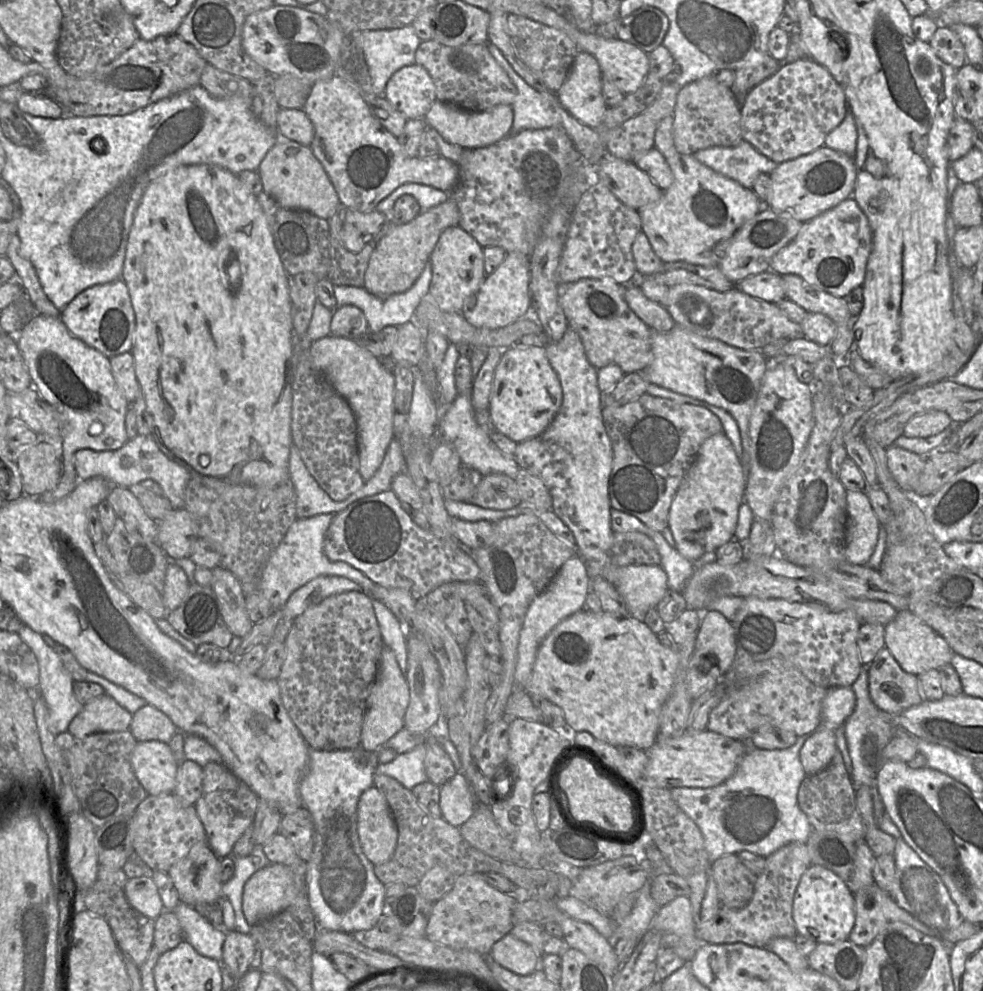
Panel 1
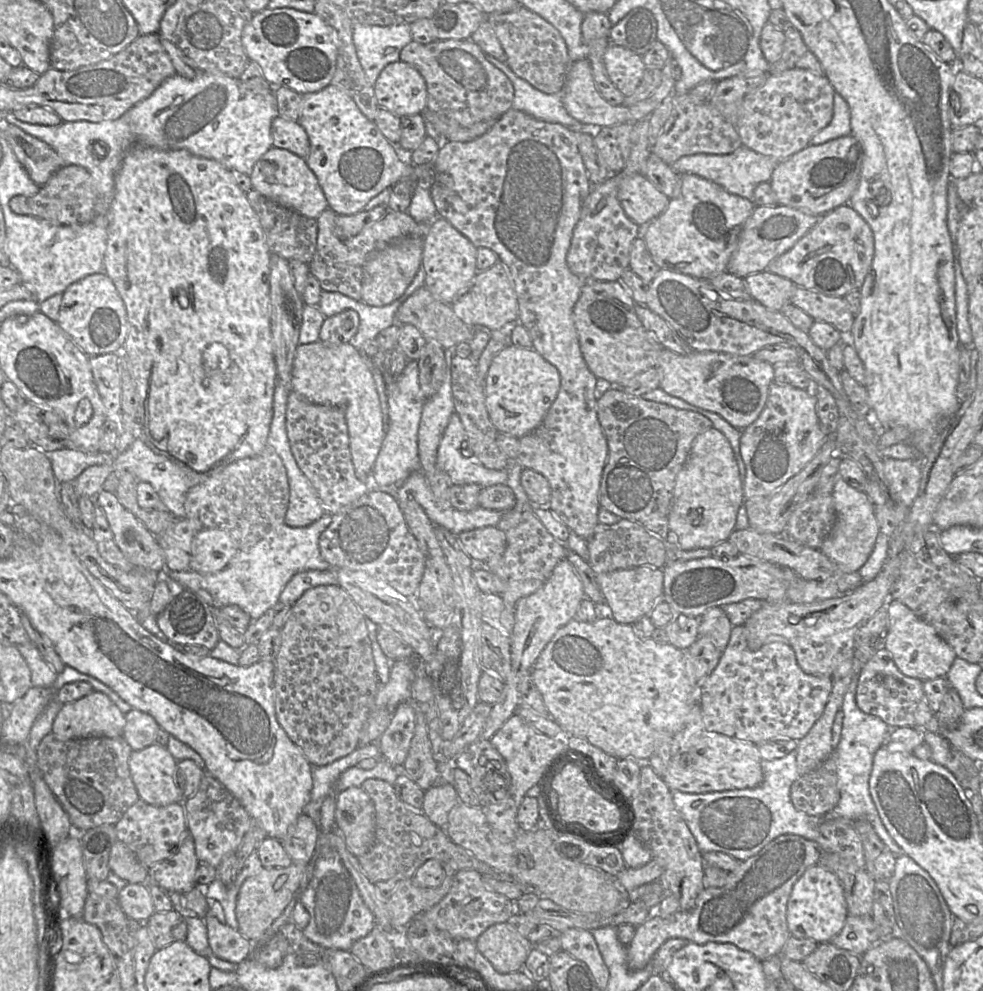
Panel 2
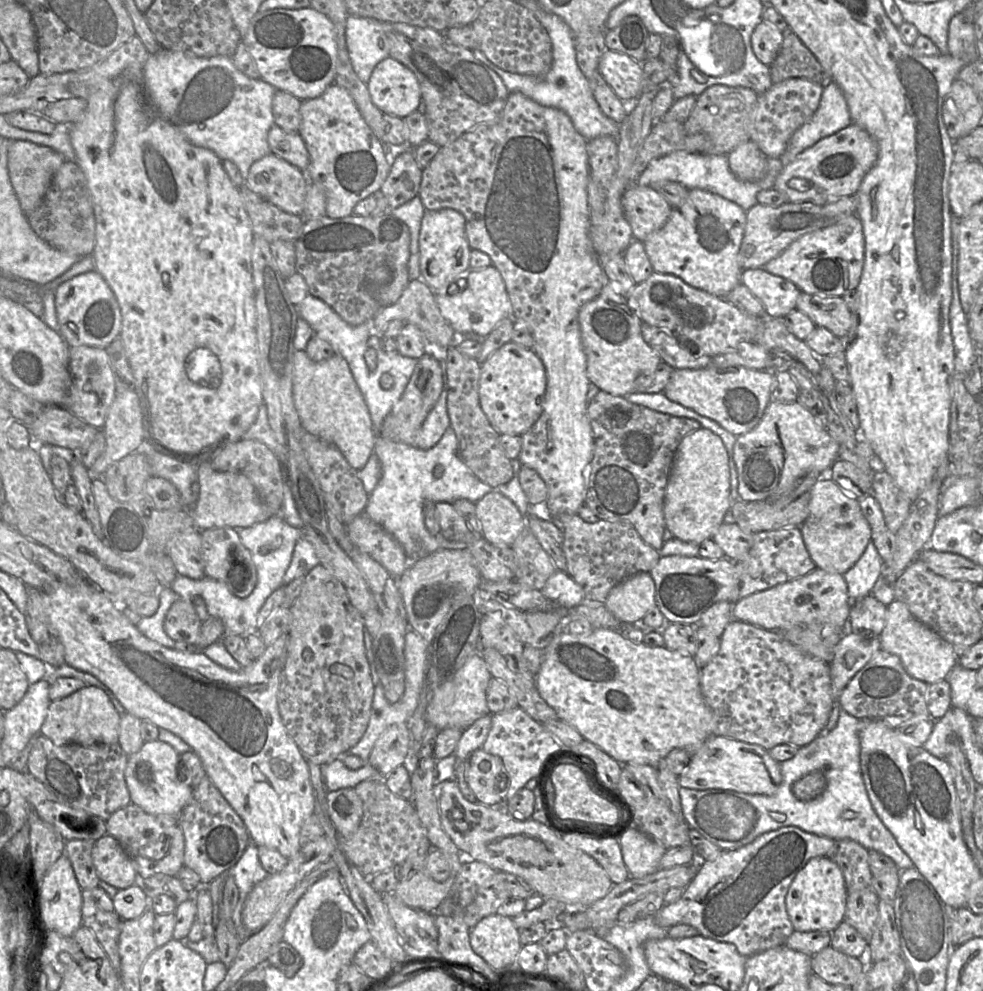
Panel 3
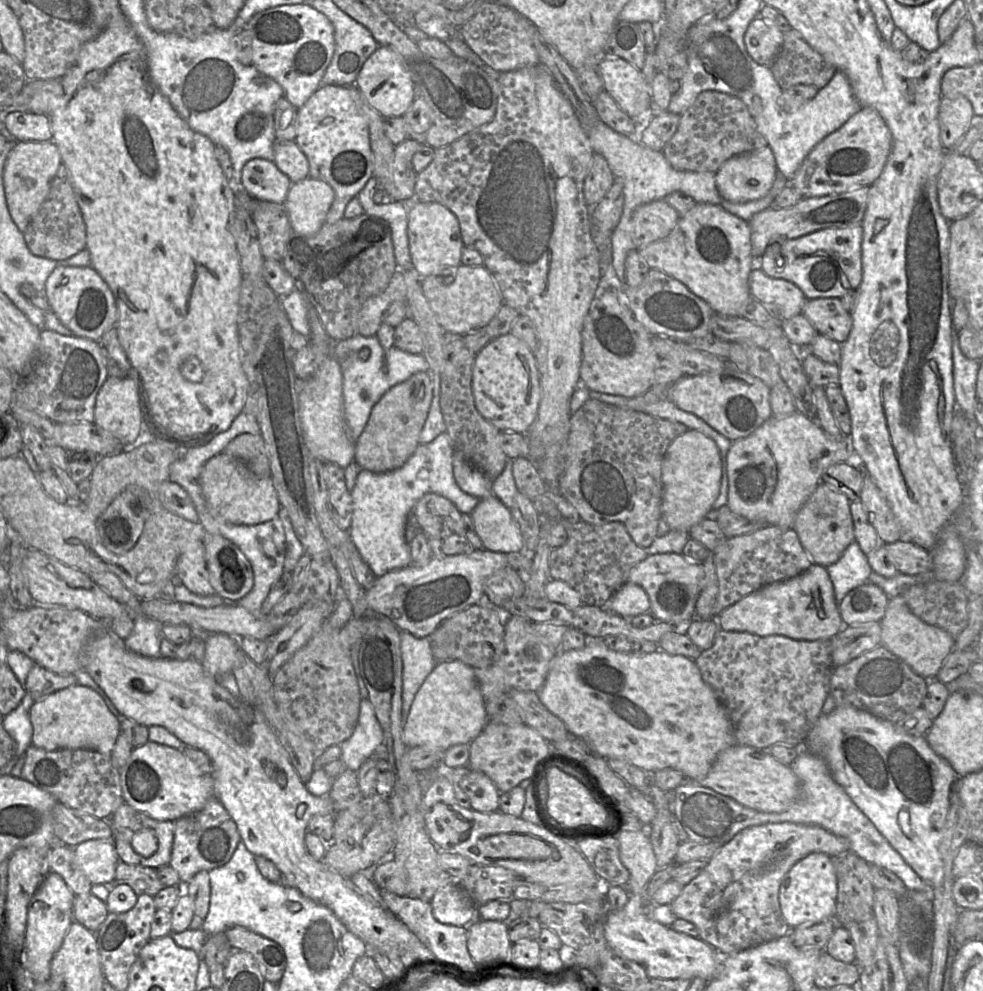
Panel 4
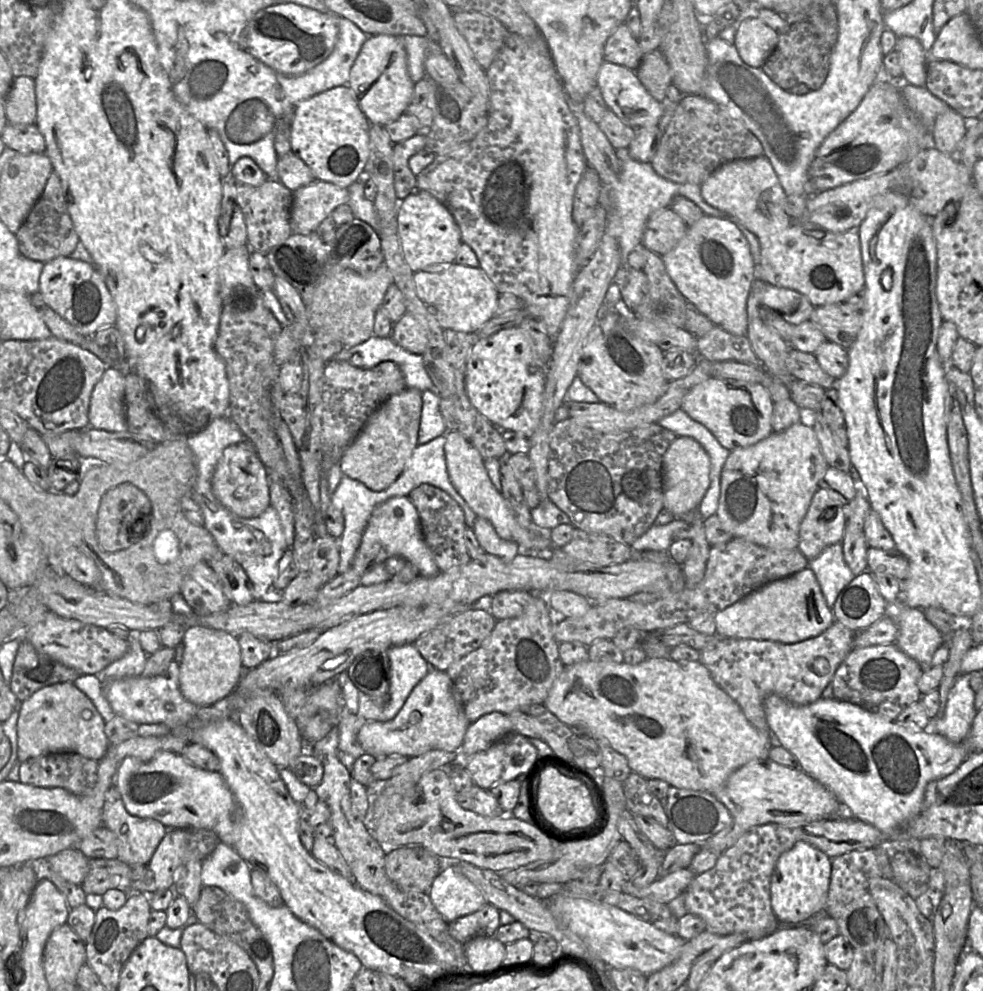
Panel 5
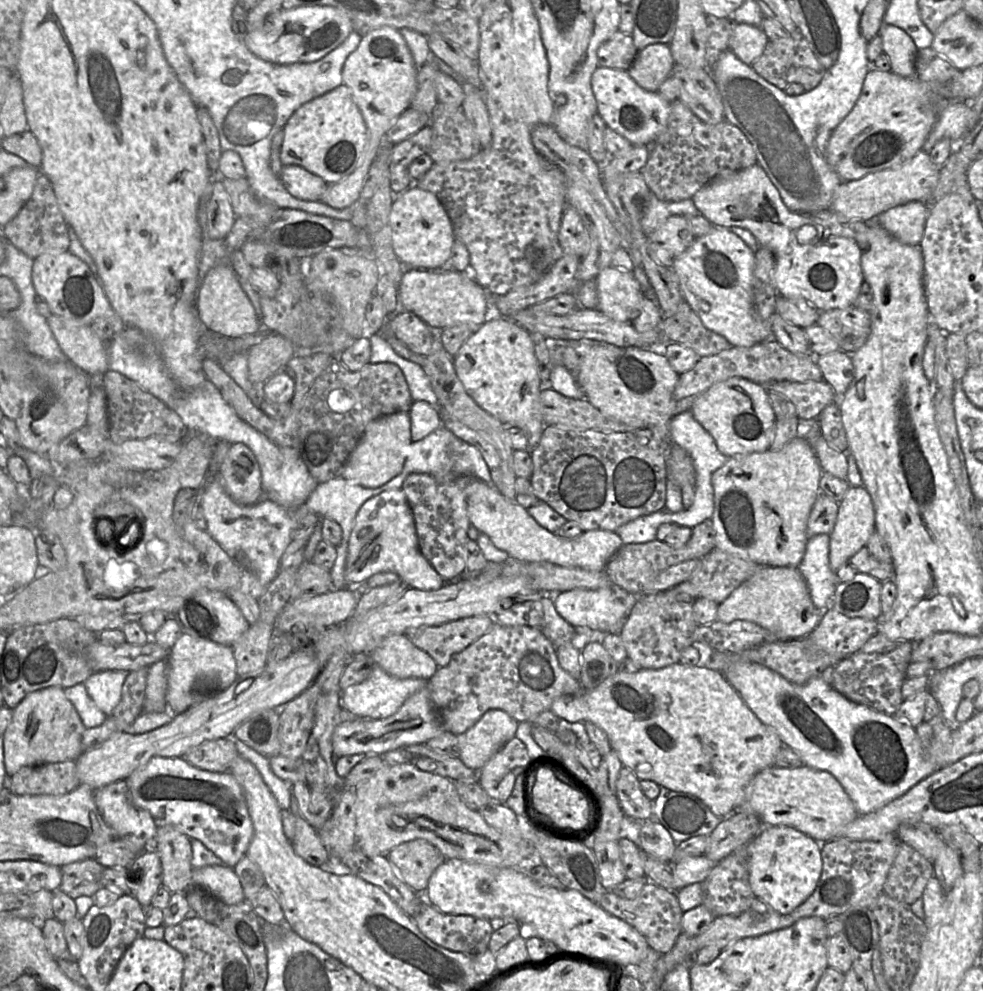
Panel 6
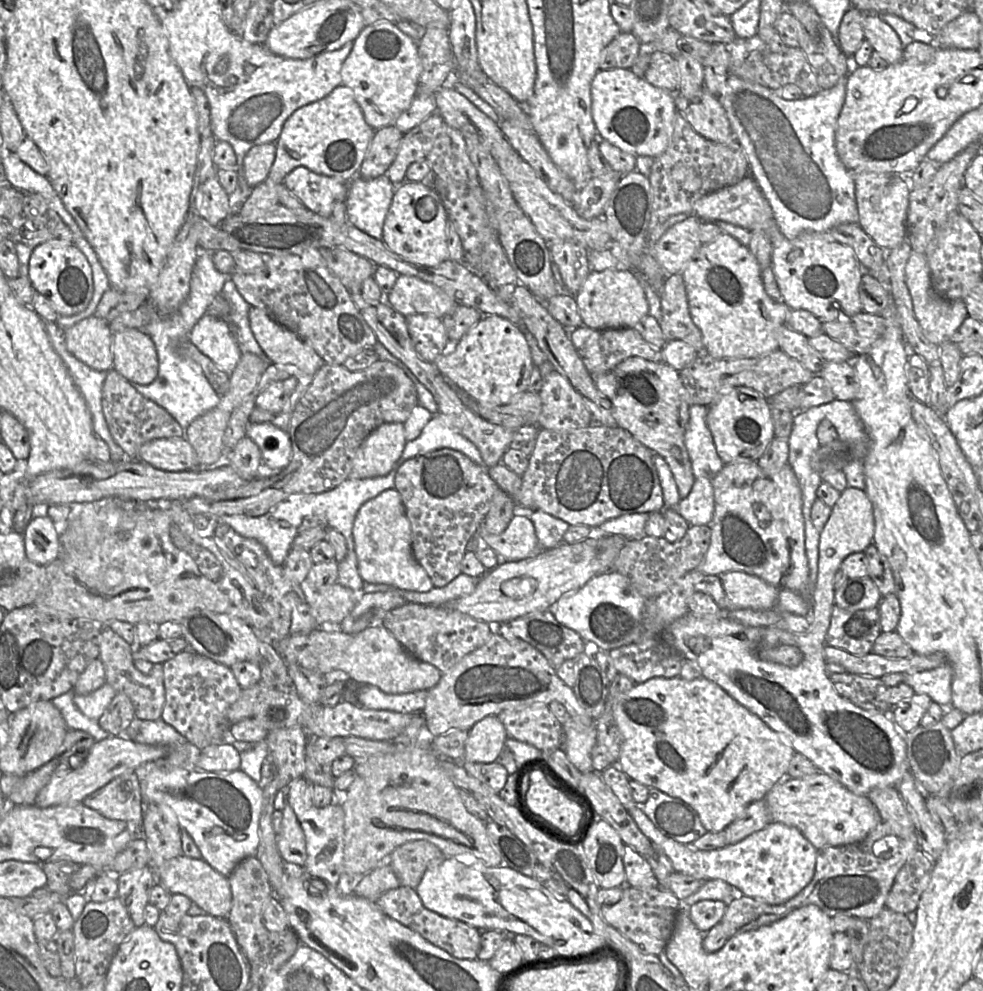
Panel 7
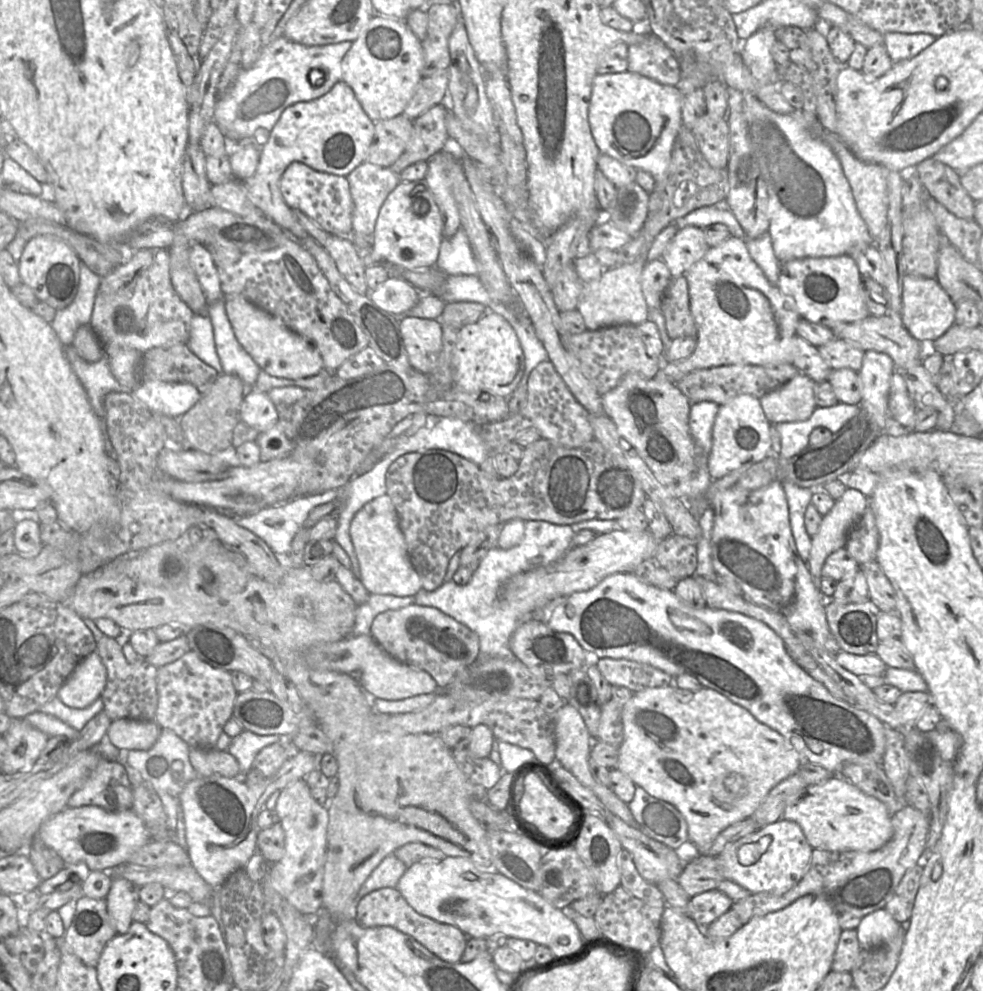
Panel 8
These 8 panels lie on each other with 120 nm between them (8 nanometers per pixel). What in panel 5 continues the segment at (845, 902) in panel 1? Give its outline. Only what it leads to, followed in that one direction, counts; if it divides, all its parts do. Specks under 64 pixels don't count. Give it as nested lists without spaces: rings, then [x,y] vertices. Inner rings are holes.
[[[804,841],[797,842],[779,857],[771,876],[770,899],[773,912],[783,926],[804,923],[825,909],[831,860],[824,852]]]

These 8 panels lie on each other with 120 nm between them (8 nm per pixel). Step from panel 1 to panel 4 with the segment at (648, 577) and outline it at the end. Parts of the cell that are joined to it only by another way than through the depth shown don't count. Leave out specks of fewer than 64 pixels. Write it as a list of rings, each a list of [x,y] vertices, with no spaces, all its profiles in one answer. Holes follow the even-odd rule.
[[[625,583],[611,598],[608,609],[623,618],[629,618],[649,613],[650,600],[642,587]]]

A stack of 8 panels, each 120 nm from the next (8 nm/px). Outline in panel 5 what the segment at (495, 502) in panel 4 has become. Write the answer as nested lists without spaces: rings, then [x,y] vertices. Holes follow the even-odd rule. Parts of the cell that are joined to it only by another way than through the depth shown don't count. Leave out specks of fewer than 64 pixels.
[[[477,517],[474,522],[473,531],[487,554],[512,559],[519,553],[518,544],[500,538],[492,523],[486,518]]]

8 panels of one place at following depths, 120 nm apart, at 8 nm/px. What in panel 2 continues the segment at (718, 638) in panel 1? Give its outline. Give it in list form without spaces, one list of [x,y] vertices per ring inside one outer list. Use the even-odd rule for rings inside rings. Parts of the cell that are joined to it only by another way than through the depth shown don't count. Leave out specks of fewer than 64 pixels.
[[[713,607],[699,618],[699,636],[709,637],[720,654],[725,650],[733,625],[721,607]]]

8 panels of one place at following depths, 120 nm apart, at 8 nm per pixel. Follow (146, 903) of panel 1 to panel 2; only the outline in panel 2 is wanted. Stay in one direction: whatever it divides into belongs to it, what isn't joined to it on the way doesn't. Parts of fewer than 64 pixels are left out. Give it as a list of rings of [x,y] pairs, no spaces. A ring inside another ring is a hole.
[[[128,883],[117,895],[123,912],[131,919],[146,922],[155,912],[147,883]]]

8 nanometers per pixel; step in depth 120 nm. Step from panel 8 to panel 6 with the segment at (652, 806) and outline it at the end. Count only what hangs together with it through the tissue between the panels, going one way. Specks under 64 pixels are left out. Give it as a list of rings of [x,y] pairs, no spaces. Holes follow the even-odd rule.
[[[663,786],[653,801],[652,814],[677,845],[691,837],[710,835],[724,819],[713,814],[699,798]]]

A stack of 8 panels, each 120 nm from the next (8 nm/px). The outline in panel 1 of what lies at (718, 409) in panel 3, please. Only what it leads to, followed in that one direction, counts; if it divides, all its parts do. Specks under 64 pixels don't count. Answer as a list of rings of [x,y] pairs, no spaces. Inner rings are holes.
[[[675,325],[671,331],[666,332],[666,333],[651,330],[650,342],[651,342],[651,363],[643,371],[640,372],[642,377],[646,381],[648,381],[650,384],[654,384],[656,386],[665,388],[675,393],[682,394],[685,396],[689,396],[689,397],[707,402],[710,405],[716,406],[718,408],[721,408],[727,411],[735,419],[738,425],[740,437],[741,437],[742,458],[741,458],[740,463],[741,463],[742,468],[745,471],[745,485],[746,485],[746,475],[749,469],[749,456],[750,456],[750,439],[748,435],[749,419],[750,419],[752,410],[754,408],[755,400],[756,400],[757,393],[758,393],[758,390],[762,382],[762,378],[770,366],[769,360],[762,354],[761,351],[748,351],[748,350],[739,349],[739,348],[730,346],[722,341],[711,339],[711,338],[706,338],[698,334],[695,334],[692,331],[680,325]]]

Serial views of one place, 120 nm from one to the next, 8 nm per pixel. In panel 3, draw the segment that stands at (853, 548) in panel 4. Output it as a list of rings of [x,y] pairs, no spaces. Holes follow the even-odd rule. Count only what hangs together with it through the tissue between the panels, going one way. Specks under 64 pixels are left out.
[[[871,540],[859,560],[842,575],[851,600],[871,594],[874,584],[882,575],[884,564]]]

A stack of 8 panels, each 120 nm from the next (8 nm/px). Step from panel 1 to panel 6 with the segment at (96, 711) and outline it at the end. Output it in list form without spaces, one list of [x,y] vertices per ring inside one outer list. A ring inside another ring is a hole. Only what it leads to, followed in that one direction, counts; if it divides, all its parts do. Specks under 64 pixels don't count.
[[[53,686],[30,693],[13,710],[12,721],[3,735],[6,775],[13,776],[25,766],[76,761],[82,754],[81,739],[85,730],[63,688]]]

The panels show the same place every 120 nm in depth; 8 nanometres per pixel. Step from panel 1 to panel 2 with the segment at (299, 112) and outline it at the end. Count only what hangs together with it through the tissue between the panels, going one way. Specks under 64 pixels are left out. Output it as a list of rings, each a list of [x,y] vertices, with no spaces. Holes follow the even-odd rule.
[[[276,117],[271,126],[273,146],[286,149],[306,159],[310,151],[310,141],[305,129],[298,121]]]

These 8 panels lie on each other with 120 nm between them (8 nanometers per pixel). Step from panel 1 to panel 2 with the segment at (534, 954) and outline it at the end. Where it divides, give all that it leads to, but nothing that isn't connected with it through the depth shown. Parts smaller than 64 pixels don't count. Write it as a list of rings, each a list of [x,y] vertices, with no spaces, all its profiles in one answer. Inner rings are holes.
[[[508,922],[486,929],[475,941],[479,952],[501,973],[523,969],[531,946]]]

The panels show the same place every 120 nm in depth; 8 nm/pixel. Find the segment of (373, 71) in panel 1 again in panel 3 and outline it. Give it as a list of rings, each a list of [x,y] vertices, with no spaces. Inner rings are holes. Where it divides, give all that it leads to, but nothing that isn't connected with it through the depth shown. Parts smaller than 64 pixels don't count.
[[[349,15],[346,20],[346,45],[352,67],[365,84],[378,63],[390,57],[386,33],[397,31],[415,40],[417,27],[404,23],[385,23]]]

